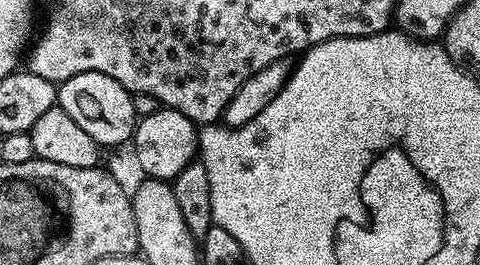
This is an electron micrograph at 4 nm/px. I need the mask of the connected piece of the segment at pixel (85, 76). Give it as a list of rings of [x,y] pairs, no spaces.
[[[77,73],[77,77],[69,77],[57,87],[59,108],[69,113],[69,117],[73,117],[73,121],[104,148],[115,147],[126,139],[128,142],[134,136],[137,116],[131,96],[132,92],[113,81],[113,77],[105,77],[105,73]]]

